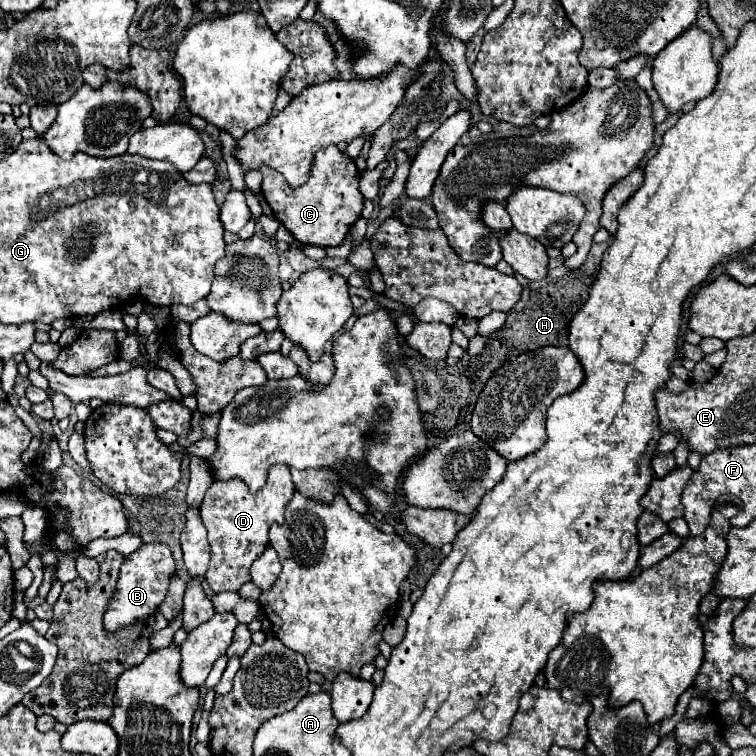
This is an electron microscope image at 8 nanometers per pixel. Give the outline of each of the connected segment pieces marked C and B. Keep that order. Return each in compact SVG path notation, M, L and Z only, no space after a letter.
M326 146L314 158L314 166L310 172L308 182L292 190L284 176L274 168L260 168L262 174L262 194L270 208L274 210L276 220L302 244L316 244L316 246L340 246L350 232L352 224L360 218L362 212L362 194L358 190L360 172L354 160L340 152L336 146Z
M156 542L142 544L142 548L126 556L118 574L116 590L104 612L104 630L116 632L124 626L134 624L136 620L148 620L148 616L160 608L174 574L176 574L174 556L166 544L156 544Z

